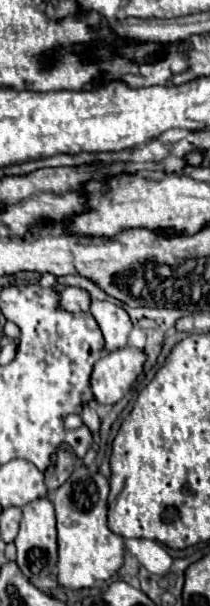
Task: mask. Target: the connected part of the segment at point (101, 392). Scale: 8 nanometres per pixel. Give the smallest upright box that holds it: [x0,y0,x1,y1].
[91,348,145,404]

